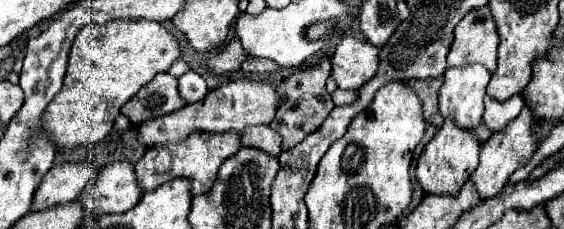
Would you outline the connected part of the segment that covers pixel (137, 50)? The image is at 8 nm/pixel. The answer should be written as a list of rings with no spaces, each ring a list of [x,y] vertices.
[[[110,21],[98,27],[84,27],[72,43],[68,71],[62,91],[52,99],[44,113],[44,131],[56,147],[80,147],[84,143],[102,141],[114,127],[114,119],[120,115],[120,107],[134,97],[146,81],[156,73],[164,73],[180,57],[180,45],[176,37],[160,23],[154,21]]]

